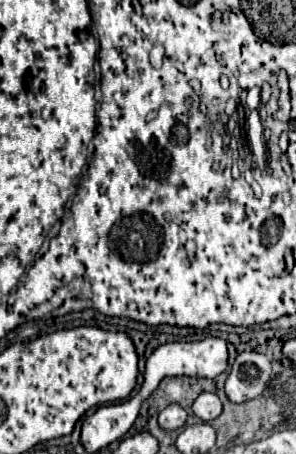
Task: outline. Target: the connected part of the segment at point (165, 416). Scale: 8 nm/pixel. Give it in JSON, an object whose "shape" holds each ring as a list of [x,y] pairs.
{"shape":[[[170,404],[158,414],[158,424],[166,432],[178,430],[186,424],[186,410],[180,404]]]}

